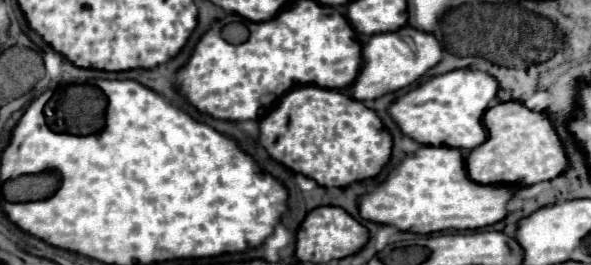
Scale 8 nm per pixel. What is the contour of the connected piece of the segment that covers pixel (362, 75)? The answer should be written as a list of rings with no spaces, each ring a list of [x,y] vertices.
[[[403,26],[395,32],[371,36],[363,46],[361,54],[363,54],[363,66],[355,82],[349,86],[349,94],[351,98],[363,102],[363,100],[375,100],[387,92],[405,88],[411,82],[415,82],[419,76],[423,76],[429,68],[433,68],[441,60],[441,46],[437,46],[437,40],[431,34],[425,34],[411,26]]]

